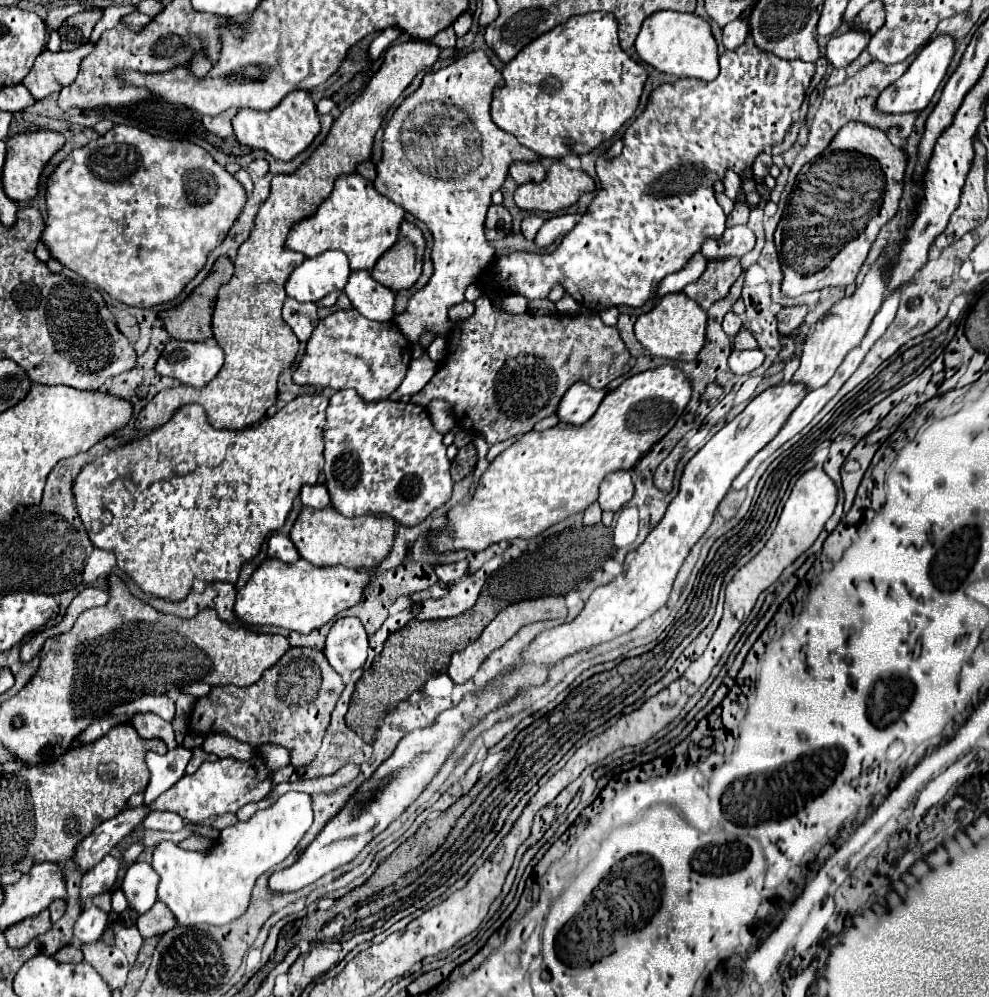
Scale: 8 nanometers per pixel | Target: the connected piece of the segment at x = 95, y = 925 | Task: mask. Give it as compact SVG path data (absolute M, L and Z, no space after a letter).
M88 904L80 918L76 920L76 926L74 926L74 938L80 940L82 944L88 944L88 942L98 942L106 930L106 924L108 924L108 914L104 910L100 910L98 906L94 904Z

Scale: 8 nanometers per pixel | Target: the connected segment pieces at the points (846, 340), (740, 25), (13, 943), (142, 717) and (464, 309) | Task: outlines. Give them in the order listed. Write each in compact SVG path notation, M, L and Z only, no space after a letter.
M880 256L878 266L874 266L866 274L862 286L858 286L852 296L846 296L838 304L834 304L826 312L826 316L816 322L816 328L806 336L806 342L802 348L802 358L800 358L800 368L796 370L798 376L794 376L794 382L804 384L808 392L824 386L838 370L844 356L852 348L856 348L860 344L860 340L864 338L874 314L878 312L878 308L884 302L884 282L880 282L880 266L884 266L884 256Z
M738 18L738 20L732 20L732 22L724 28L722 42L724 42L724 46L726 46L728 50L734 50L734 48L738 48L738 46L744 44L746 36L748 36L748 24Z
M42 910L40 914L36 914L32 918L24 918L16 924L8 926L8 930L4 930L4 936L6 936L10 948L24 948L32 938L48 932L50 928L52 928L50 912Z
M146 712L146 714L134 714L126 720L128 724L132 724L136 728L136 732L140 734L140 738L152 739L160 738L166 742L168 750L174 750L178 744L174 740L174 730L172 730L172 724L162 720L160 716L152 714L152 712Z
M464 300L462 304L456 304L456 306L452 306L452 310L450 310L448 314L450 314L452 322L460 322L460 320L466 320L466 318L470 318L470 316L474 314L474 304Z

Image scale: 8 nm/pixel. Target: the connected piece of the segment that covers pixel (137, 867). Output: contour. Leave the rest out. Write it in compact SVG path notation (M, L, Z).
M134 862L122 880L122 890L128 898L128 904L138 914L144 914L150 910L150 906L156 902L156 888L158 888L158 874L148 862Z

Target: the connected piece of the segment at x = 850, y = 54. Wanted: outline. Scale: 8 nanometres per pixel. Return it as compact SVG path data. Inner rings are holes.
M850 28L848 32L836 34L826 44L826 58L834 68L846 68L868 48L870 38L872 34L862 28Z

